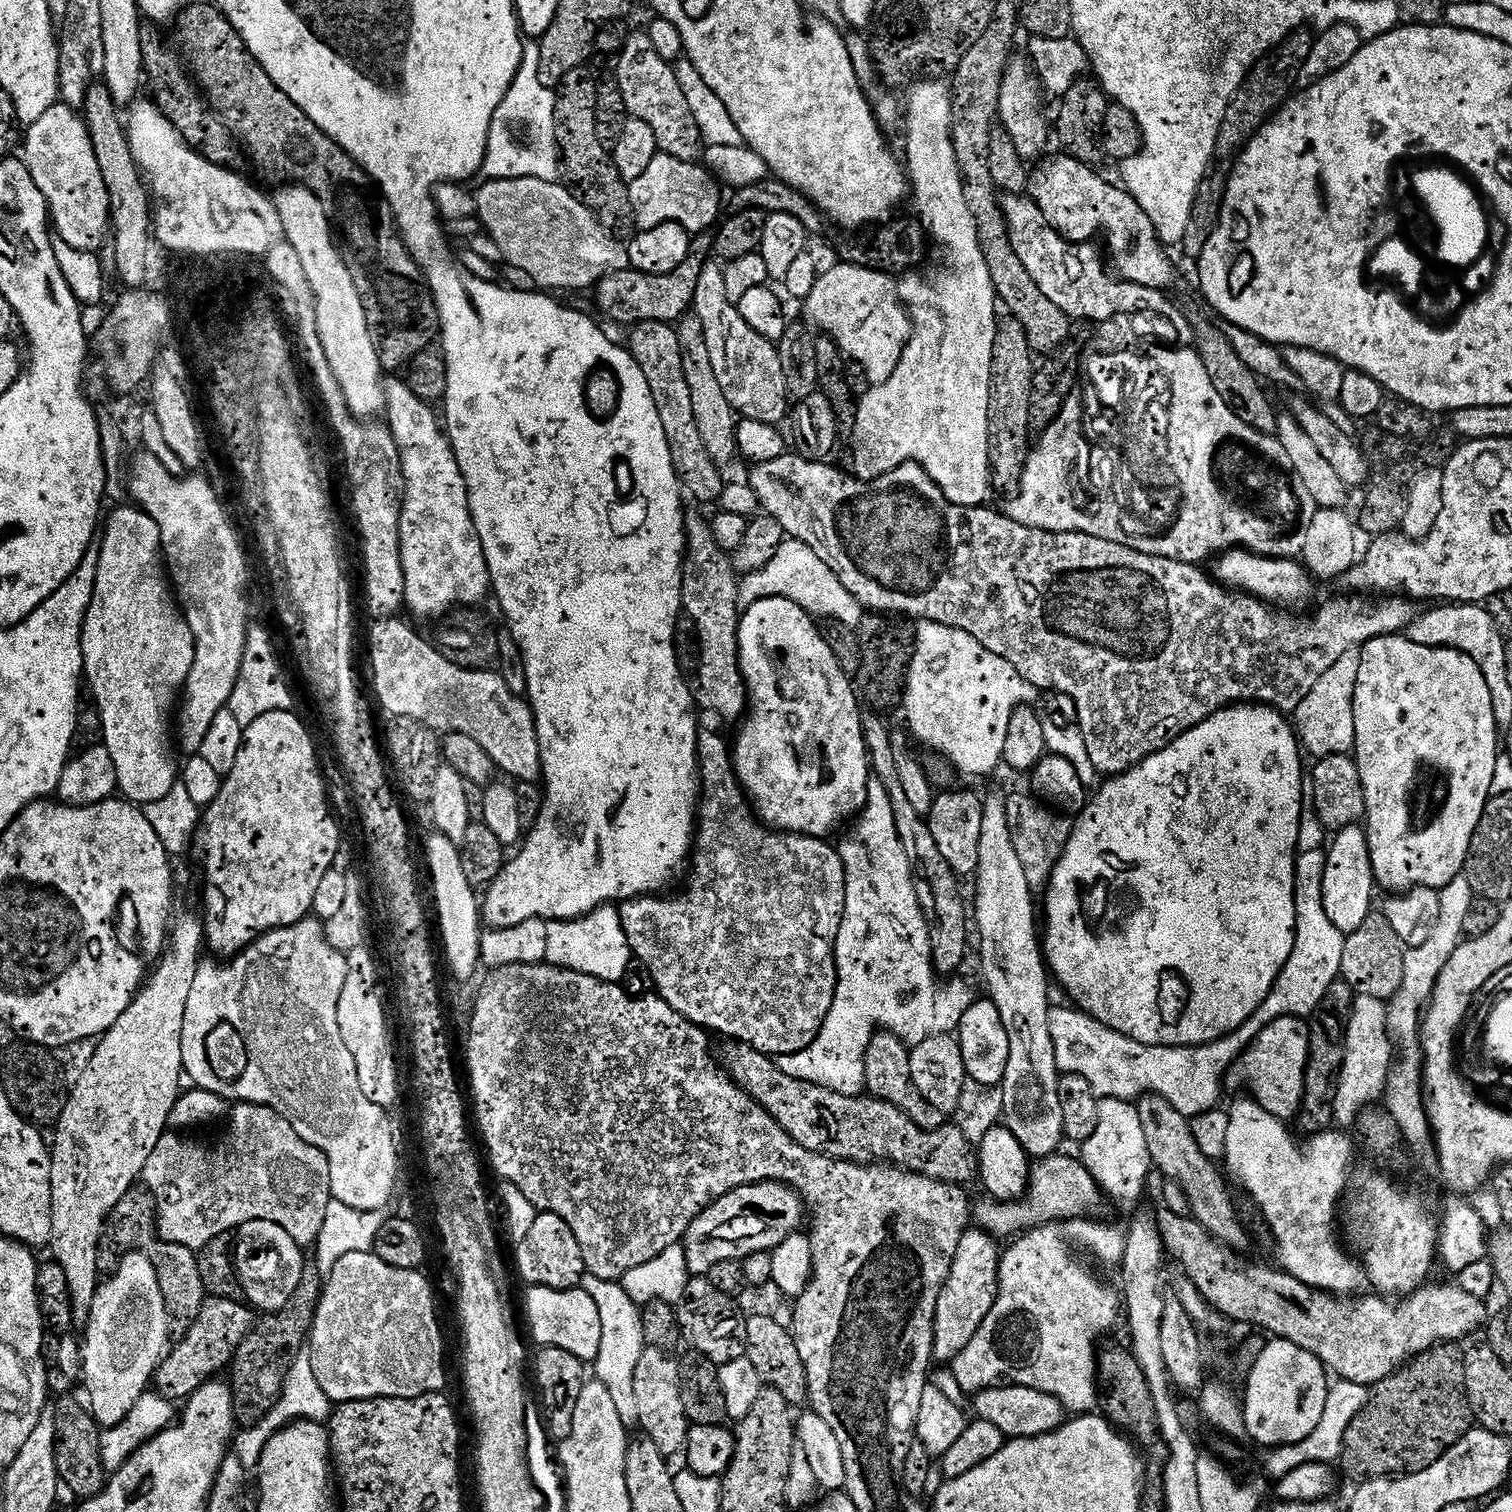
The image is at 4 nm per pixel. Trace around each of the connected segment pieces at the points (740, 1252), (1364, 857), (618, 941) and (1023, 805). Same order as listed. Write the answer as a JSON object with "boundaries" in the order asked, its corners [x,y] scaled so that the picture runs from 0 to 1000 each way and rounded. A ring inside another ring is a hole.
{"boundaries":[[[[506,782],[494,783],[479,791],[474,791],[469,799],[459,806],[451,821],[453,835],[458,845],[468,845],[468,841],[475,835],[491,835],[499,828],[509,828],[520,819],[530,814],[529,809],[533,807],[533,797],[526,786],[520,783]]],[[[895,546],[888,548],[888,550],[883,551],[881,562],[878,562],[877,565],[877,578],[874,583],[874,591],[876,592],[876,601],[890,618],[898,615],[901,610],[908,603],[907,587],[911,587],[911,583],[907,578],[907,562],[905,561],[905,552],[901,547]]],[[[399,599],[387,606],[380,608],[363,609],[362,614],[362,630],[360,636],[368,640],[378,641],[402,650],[411,650],[419,631],[413,616],[409,601]]],[[[685,526],[666,527],[667,546],[671,557],[671,562],[673,562],[673,570],[676,570],[676,575],[679,575],[679,583],[684,589],[693,587],[693,581],[706,559],[709,551],[710,543],[706,539],[691,533]]]]}

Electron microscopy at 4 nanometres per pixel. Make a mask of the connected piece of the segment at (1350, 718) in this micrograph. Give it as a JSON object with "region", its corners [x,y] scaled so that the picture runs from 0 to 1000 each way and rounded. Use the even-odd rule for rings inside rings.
{"region":[[[891,431],[872,448],[869,456],[862,460],[862,464],[857,468],[856,481],[858,485],[862,497],[868,501],[877,500],[891,500],[897,494],[896,485],[896,454],[898,448],[899,437],[897,431]]]}

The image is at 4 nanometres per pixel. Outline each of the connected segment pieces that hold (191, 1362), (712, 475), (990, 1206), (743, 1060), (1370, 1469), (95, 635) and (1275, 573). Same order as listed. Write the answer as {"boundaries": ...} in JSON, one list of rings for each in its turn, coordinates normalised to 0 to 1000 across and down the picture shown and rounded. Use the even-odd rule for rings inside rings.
{"boundaries":[[[[150,857],[136,859],[132,868],[124,876],[124,882],[117,889],[116,887],[115,891],[106,900],[102,911],[103,920],[110,926],[124,927],[134,916],[145,911],[146,907],[147,905],[149,907],[153,902],[156,899],[156,894],[159,892],[159,888],[166,882],[167,875],[168,868],[163,862]]],[[[423,212],[418,218],[418,222],[423,228],[417,231],[418,235],[423,239],[425,247],[434,263],[436,274],[438,276],[439,285],[443,294],[445,295],[445,304],[447,307],[448,315],[450,317],[453,325],[455,325],[464,332],[473,333],[479,322],[476,310],[469,304],[464,291],[461,289],[459,281],[458,263],[452,246],[452,235],[447,221],[447,217],[442,214],[437,212]]],[[[696,763],[695,765],[692,765],[690,767],[686,767],[685,769],[682,771],[681,772],[681,777],[680,778],[680,782],[679,784],[679,788],[677,791],[675,792],[674,794],[671,794],[669,795],[662,795],[661,794],[657,794],[655,792],[651,792],[651,794],[649,795],[648,797],[645,797],[644,799],[644,807],[646,810],[649,813],[651,813],[652,815],[654,815],[655,818],[658,819],[663,819],[663,817],[669,817],[669,819],[674,818],[675,816],[681,815],[684,812],[687,812],[688,811],[693,811],[695,810],[696,808],[701,808],[698,807],[712,807],[714,808],[715,806],[722,806],[724,804],[722,804],[724,803],[725,801],[727,800],[728,798],[729,798],[730,794],[731,794],[731,789],[729,788],[728,783],[726,781],[725,781],[723,778],[721,776],[721,774],[719,772],[719,771],[717,770],[716,767],[712,766],[712,767],[709,765],[702,765],[703,763]]],[[[481,689],[479,694],[475,696],[475,701],[479,709],[484,712],[489,720],[492,720],[498,728],[503,729],[505,733],[513,739],[515,743],[525,753],[528,758],[544,765],[551,765],[552,767],[563,767],[566,770],[589,769],[608,778],[618,779],[626,783],[636,784],[644,782],[647,777],[647,763],[635,749],[635,746],[630,742],[625,742],[618,747],[611,747],[596,734],[587,728],[583,728],[576,724],[560,725],[550,722],[540,717],[534,717],[528,713],[522,713],[522,710],[517,710],[510,698],[505,698],[499,694],[495,690]]],[[[962,888],[949,889],[940,897],[932,899],[931,903],[921,910],[911,914],[905,921],[905,927],[890,946],[889,958],[885,966],[886,970],[896,980],[915,979],[925,976],[933,976],[935,974],[943,972],[947,968],[962,956],[975,944],[972,921],[966,921],[968,915],[968,897]]],[[[77,335],[71,341],[71,347],[68,347],[67,354],[65,355],[66,368],[65,369],[65,377],[63,378],[63,384],[62,385],[62,393],[58,401],[58,405],[56,407],[56,416],[54,417],[54,433],[56,433],[55,449],[61,454],[61,460],[63,462],[63,468],[66,470],[66,479],[69,481],[68,494],[71,495],[73,501],[75,501],[75,509],[77,510],[77,521],[79,526],[81,528],[91,532],[96,533],[104,530],[105,528],[110,528],[112,522],[118,518],[118,505],[114,501],[115,497],[115,472],[118,468],[118,464],[122,457],[122,452],[124,450],[126,443],[128,440],[128,433],[130,432],[130,425],[128,419],[126,417],[124,410],[117,397],[116,391],[112,386],[112,379],[110,378],[110,371],[108,366],[106,362],[106,351],[104,345],[93,338],[92,335]]],[[[826,364],[811,364],[806,368],[803,381],[806,386],[815,390],[831,394],[842,401],[856,403],[856,399],[862,399],[870,393],[869,382],[859,370],[845,370],[841,366],[831,367]],[[868,386],[868,387],[868,387]]]]}

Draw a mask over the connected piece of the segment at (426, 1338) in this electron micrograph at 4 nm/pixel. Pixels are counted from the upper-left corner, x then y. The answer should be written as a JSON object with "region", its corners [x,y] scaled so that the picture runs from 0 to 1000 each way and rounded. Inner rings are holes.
{"region":[[[248,827],[241,829],[231,829],[224,833],[220,841],[216,843],[216,849],[213,852],[211,862],[209,864],[209,870],[206,872],[205,882],[205,894],[208,905],[208,909],[213,919],[220,927],[223,929],[230,929],[232,926],[273,926],[277,923],[284,923],[286,921],[293,921],[296,915],[296,905],[294,903],[294,881],[291,879],[291,873],[288,871],[288,857],[283,850],[280,841],[272,839],[266,840],[253,835]]]}

